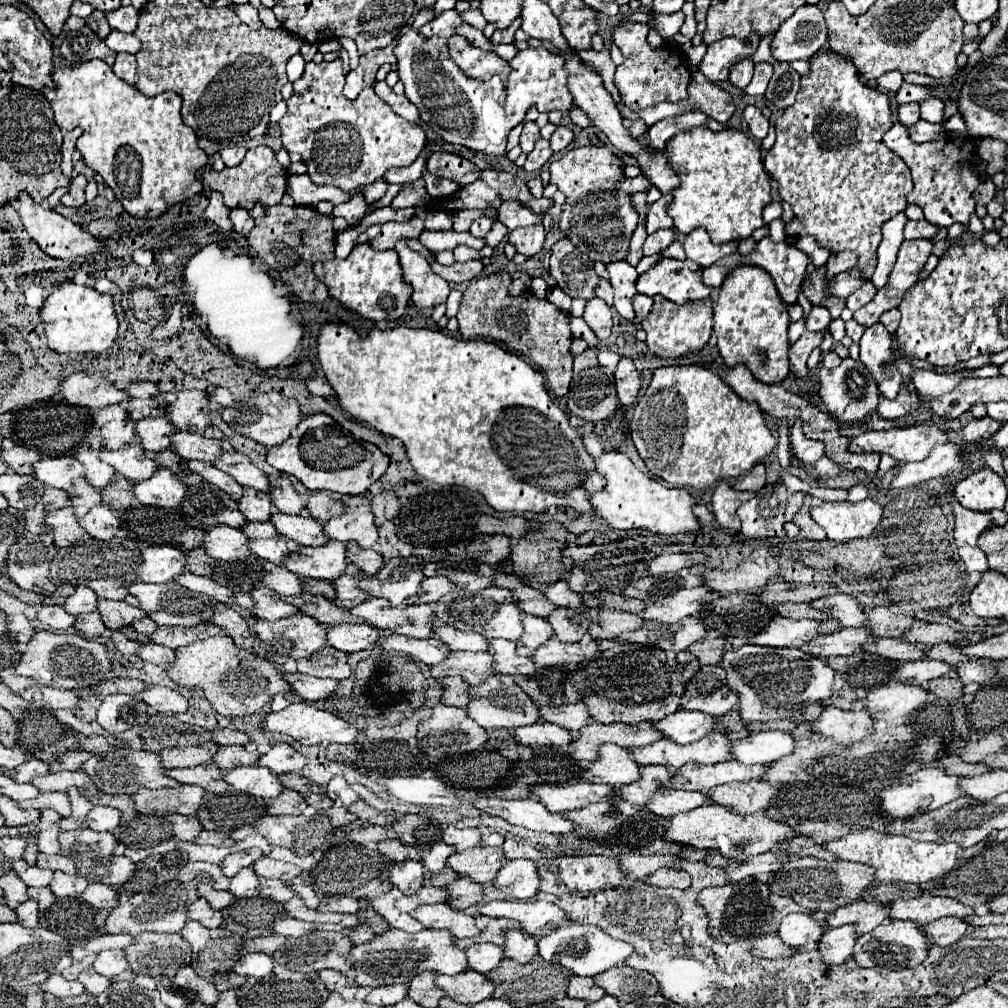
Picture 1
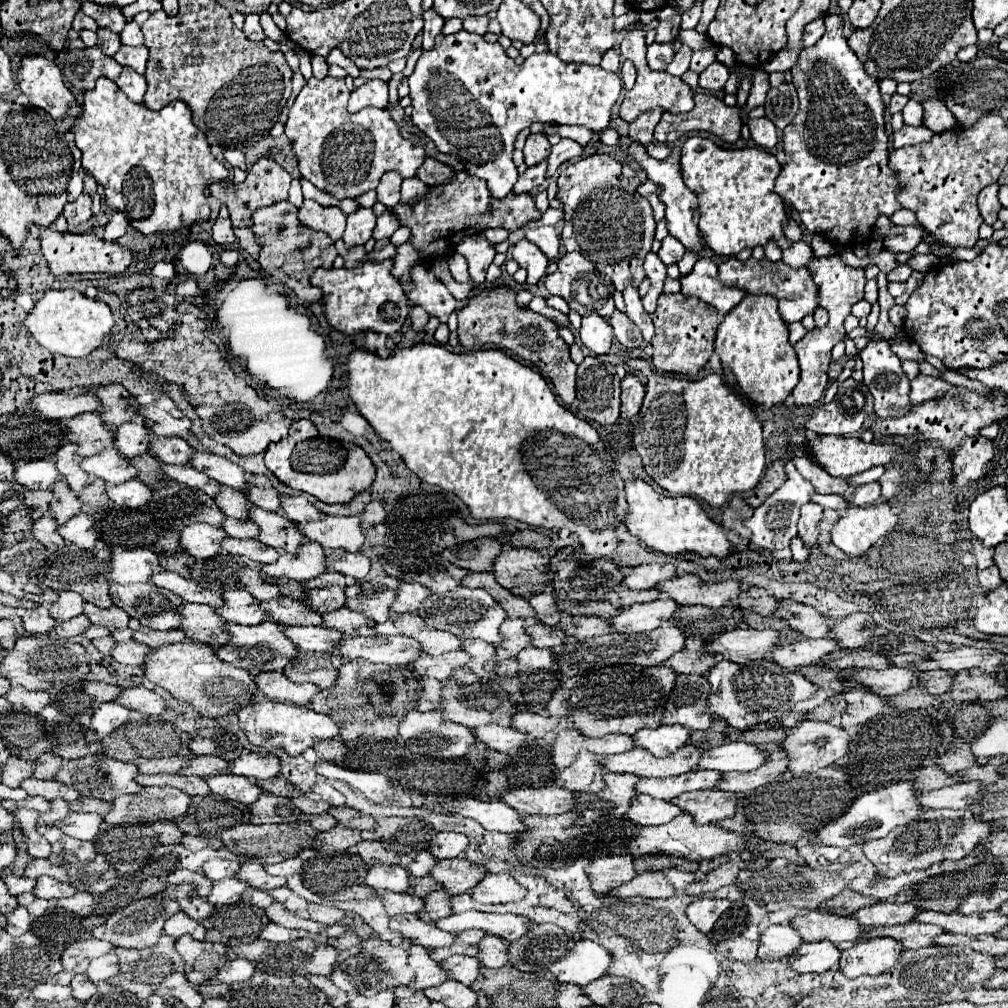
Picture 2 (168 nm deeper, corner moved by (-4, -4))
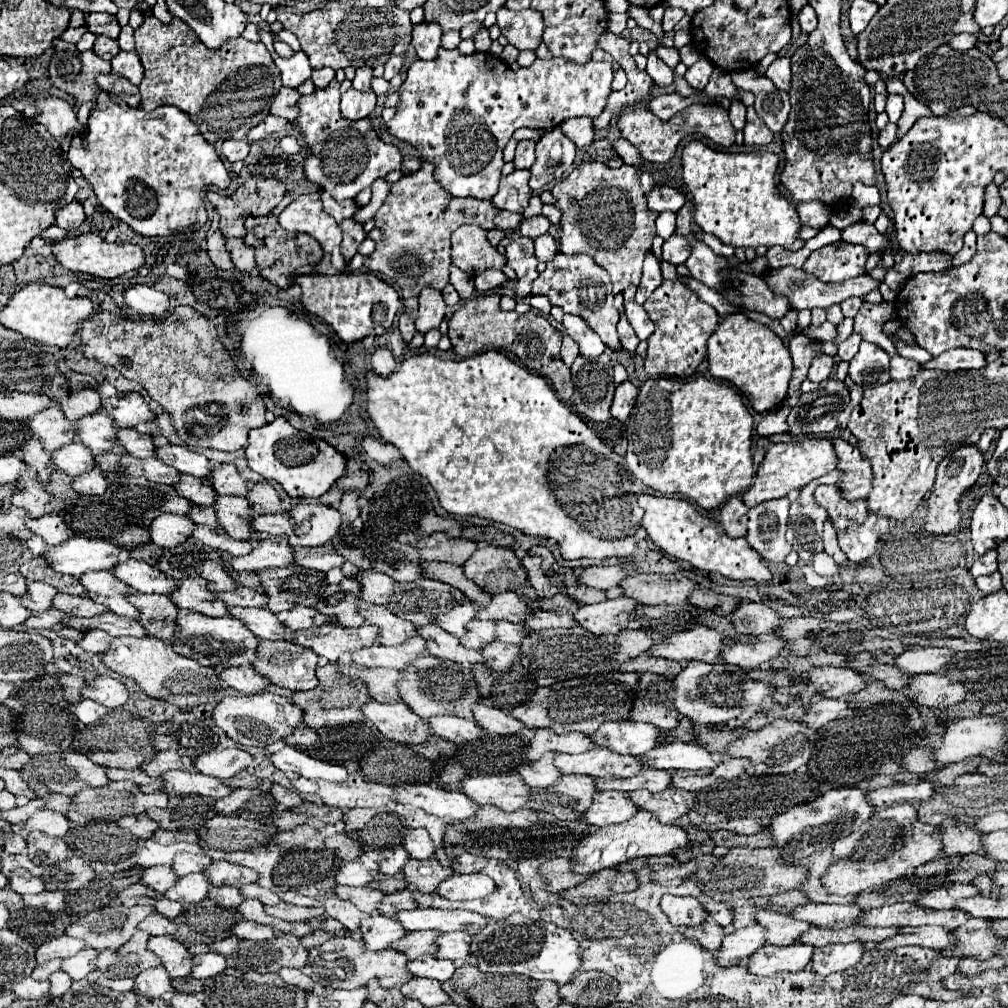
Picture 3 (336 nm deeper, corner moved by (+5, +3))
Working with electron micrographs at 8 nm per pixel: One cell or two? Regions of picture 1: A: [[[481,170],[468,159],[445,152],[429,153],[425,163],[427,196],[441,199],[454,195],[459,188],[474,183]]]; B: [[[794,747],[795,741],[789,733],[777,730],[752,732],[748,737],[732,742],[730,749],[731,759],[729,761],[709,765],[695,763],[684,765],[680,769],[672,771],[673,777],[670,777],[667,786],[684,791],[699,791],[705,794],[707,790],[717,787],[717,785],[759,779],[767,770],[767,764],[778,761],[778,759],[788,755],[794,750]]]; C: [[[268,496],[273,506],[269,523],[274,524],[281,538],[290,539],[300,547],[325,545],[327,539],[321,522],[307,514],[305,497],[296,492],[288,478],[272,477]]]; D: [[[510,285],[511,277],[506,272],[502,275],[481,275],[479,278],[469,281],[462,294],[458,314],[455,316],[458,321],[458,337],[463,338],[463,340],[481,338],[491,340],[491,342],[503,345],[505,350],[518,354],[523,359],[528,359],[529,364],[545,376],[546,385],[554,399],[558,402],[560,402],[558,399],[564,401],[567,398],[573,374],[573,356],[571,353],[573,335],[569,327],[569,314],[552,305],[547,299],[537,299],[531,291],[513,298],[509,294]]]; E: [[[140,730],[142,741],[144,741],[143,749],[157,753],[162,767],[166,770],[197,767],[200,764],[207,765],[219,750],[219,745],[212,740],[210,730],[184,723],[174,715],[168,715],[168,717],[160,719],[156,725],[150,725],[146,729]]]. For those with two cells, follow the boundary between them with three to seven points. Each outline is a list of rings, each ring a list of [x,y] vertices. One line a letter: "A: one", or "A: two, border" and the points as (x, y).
A: two, border (425, 172), (448, 178), (459, 187)
B: two, border (731, 758), (743, 764), (756, 763), (766, 766)
C: two, border (273, 508), (276, 507), (282, 512), (287, 513), (306, 514)
D: one
E: one

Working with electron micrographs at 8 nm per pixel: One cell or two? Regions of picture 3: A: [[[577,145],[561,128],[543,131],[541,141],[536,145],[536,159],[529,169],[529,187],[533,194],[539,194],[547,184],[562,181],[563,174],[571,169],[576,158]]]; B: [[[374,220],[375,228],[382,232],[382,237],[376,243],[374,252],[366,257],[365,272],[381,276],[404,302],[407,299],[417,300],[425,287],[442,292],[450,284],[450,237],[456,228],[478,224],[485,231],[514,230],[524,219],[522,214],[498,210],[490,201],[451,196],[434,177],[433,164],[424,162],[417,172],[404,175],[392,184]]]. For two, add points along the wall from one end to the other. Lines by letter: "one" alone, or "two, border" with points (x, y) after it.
A: one
B: one

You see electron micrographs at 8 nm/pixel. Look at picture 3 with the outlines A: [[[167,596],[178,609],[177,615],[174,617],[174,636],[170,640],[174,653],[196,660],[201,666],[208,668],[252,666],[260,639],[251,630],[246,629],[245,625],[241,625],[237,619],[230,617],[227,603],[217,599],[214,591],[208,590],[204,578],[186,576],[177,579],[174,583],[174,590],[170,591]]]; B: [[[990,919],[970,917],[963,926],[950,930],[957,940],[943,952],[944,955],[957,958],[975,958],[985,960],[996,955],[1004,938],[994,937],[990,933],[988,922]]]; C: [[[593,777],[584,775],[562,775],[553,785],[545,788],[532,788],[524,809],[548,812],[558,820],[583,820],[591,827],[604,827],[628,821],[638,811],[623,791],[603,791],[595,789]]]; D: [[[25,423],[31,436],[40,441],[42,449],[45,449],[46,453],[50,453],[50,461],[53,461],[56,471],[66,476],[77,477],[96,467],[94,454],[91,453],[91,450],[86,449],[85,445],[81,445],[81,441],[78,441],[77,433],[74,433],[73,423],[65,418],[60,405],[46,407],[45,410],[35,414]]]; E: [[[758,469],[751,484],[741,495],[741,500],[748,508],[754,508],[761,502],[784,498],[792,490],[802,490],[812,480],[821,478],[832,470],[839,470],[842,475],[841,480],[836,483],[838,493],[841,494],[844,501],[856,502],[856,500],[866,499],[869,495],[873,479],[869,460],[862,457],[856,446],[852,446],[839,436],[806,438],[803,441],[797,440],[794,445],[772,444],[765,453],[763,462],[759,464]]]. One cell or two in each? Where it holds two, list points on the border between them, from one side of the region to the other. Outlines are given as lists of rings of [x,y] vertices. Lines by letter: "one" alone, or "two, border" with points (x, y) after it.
A: two, border (178, 609), (186, 608), (209, 616), (229, 616)
B: one
C: two, border (598, 791), (592, 797), (580, 818)
D: two, border (77, 441), (66, 442), (50, 453)
E: two, border (829, 437), (830, 444), (837, 458), (836, 469)

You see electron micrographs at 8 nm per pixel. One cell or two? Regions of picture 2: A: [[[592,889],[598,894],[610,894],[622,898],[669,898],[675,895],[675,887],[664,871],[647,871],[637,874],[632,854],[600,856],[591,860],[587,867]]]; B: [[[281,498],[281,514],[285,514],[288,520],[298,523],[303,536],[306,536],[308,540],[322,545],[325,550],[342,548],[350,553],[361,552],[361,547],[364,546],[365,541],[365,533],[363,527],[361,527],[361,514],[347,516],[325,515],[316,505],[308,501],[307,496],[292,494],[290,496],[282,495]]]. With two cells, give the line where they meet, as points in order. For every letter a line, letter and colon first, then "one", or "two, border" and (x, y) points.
A: two, border (637, 874), (622, 883), (608, 893)
B: two, border (325, 515), (320, 519), (299, 524)

